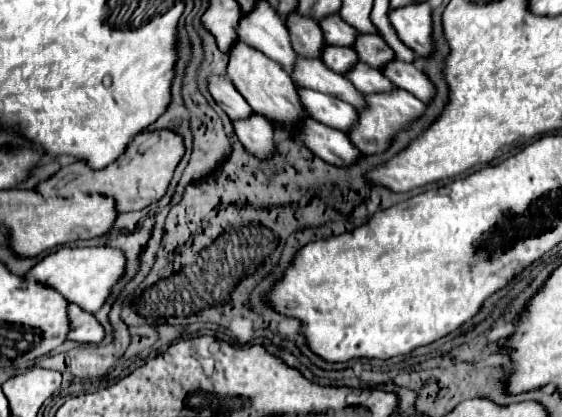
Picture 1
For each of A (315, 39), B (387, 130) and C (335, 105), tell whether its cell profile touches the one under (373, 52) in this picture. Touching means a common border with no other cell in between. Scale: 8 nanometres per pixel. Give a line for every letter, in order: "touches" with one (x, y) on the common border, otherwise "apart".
A: apart
B: apart
C: apart

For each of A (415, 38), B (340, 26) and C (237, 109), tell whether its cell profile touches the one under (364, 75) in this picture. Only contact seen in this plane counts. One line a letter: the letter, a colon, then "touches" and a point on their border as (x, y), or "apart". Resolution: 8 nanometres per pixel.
A: apart
B: apart
C: apart

